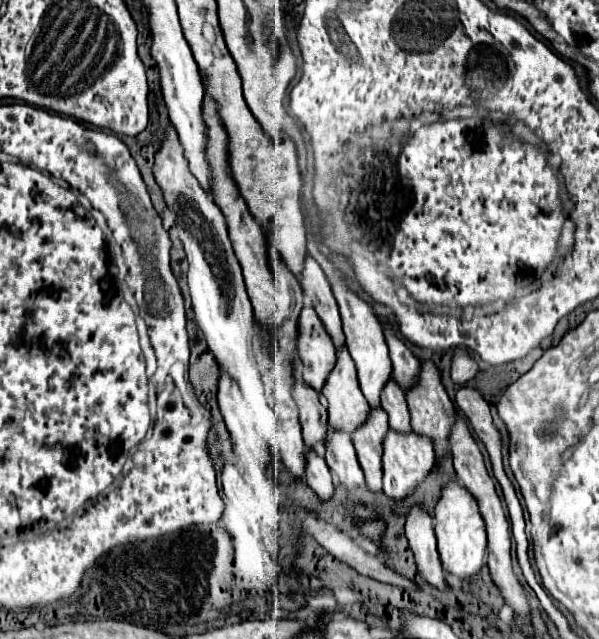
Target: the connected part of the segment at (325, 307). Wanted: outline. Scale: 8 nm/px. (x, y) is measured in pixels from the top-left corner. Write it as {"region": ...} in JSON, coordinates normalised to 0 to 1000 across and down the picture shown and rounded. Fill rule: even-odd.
{"region":[[[518,397],[508,401],[508,413],[504,413],[504,426],[501,426],[497,441],[508,454],[511,469],[528,482],[531,495],[538,498],[548,523],[554,526],[558,541],[561,545],[571,541],[574,523],[571,523],[571,504],[568,504],[561,466],[554,460],[554,451],[551,451],[551,441],[548,441],[541,423]]]}

